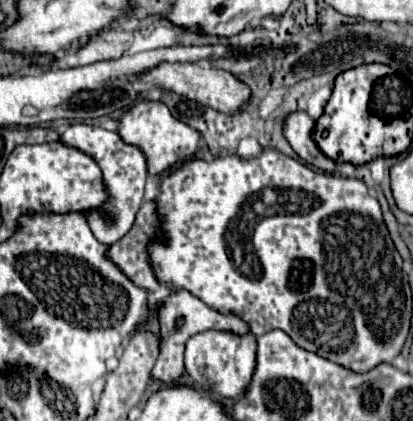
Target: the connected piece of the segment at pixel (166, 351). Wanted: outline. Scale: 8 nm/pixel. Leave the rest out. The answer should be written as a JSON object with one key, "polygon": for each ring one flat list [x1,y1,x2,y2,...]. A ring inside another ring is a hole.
{"polygon":[[178,290,176,294,168,296,162,306,160,306,160,356,154,364,152,376,162,380,162,382,176,382,180,380,182,372,184,372,184,344,190,336,204,332,204,330,230,330,234,334,246,334,248,326,244,320,240,320,234,314,220,314,216,310,212,310,210,306,206,306,202,300,198,300,196,296,192,296,186,290]]}

